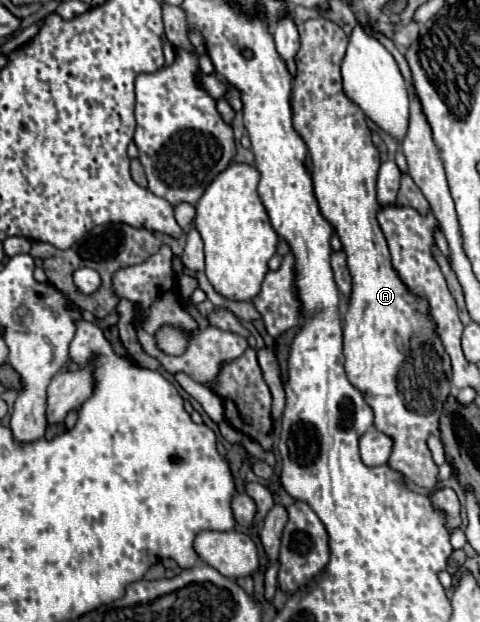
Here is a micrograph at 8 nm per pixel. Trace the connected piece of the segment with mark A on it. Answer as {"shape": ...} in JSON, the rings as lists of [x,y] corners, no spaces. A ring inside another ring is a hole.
{"shape":[[[318,17],[318,19],[308,19],[304,21],[302,25],[298,25],[298,33],[300,33],[300,51],[296,55],[296,65],[298,65],[298,73],[294,77],[294,95],[292,95],[292,111],[294,111],[294,129],[300,133],[300,137],[304,139],[304,143],[308,145],[308,151],[310,151],[310,159],[312,159],[312,179],[314,179],[314,193],[316,193],[316,199],[318,199],[318,205],[320,205],[320,213],[326,217],[326,221],[334,227],[336,235],[340,237],[342,241],[342,249],[346,253],[346,261],[348,261],[348,271],[352,275],[352,293],[350,293],[350,299],[348,299],[348,311],[344,315],[344,357],[346,357],[346,363],[344,363],[344,369],[346,369],[346,375],[350,379],[350,383],[354,387],[358,387],[362,393],[364,393],[364,399],[366,403],[372,407],[374,411],[374,425],[378,431],[390,435],[394,439],[394,451],[390,455],[390,461],[388,465],[396,471],[400,471],[406,479],[410,479],[412,483],[416,483],[418,487],[438,487],[438,491],[434,493],[432,497],[432,503],[442,509],[446,513],[446,519],[448,519],[448,529],[454,529],[458,525],[462,525],[460,521],[460,503],[458,503],[458,497],[452,489],[444,489],[438,485],[436,481],[436,473],[438,473],[438,467],[434,465],[432,461],[432,455],[426,447],[426,439],[428,435],[432,435],[436,429],[438,429],[438,419],[440,419],[440,413],[444,409],[444,403],[446,399],[450,397],[450,391],[452,391],[452,369],[450,369],[450,357],[446,357],[446,349],[438,337],[438,333],[434,333],[434,317],[430,317],[430,303],[424,299],[424,297],[418,297],[414,293],[410,293],[410,289],[406,289],[404,281],[398,277],[396,269],[392,267],[392,261],[390,261],[390,251],[388,251],[388,243],[386,243],[386,237],[378,225],[378,211],[380,211],[380,205],[376,201],[376,175],[378,175],[378,169],[380,169],[380,153],[378,149],[372,145],[372,139],[370,139],[370,129],[368,129],[368,123],[366,123],[366,115],[344,95],[342,91],[342,77],[340,77],[340,63],[342,63],[342,57],[344,57],[344,51],[346,51],[346,45],[348,45],[348,35],[344,33],[344,29],[340,25],[336,25],[334,21],[330,19],[324,19],[324,17]]]}

